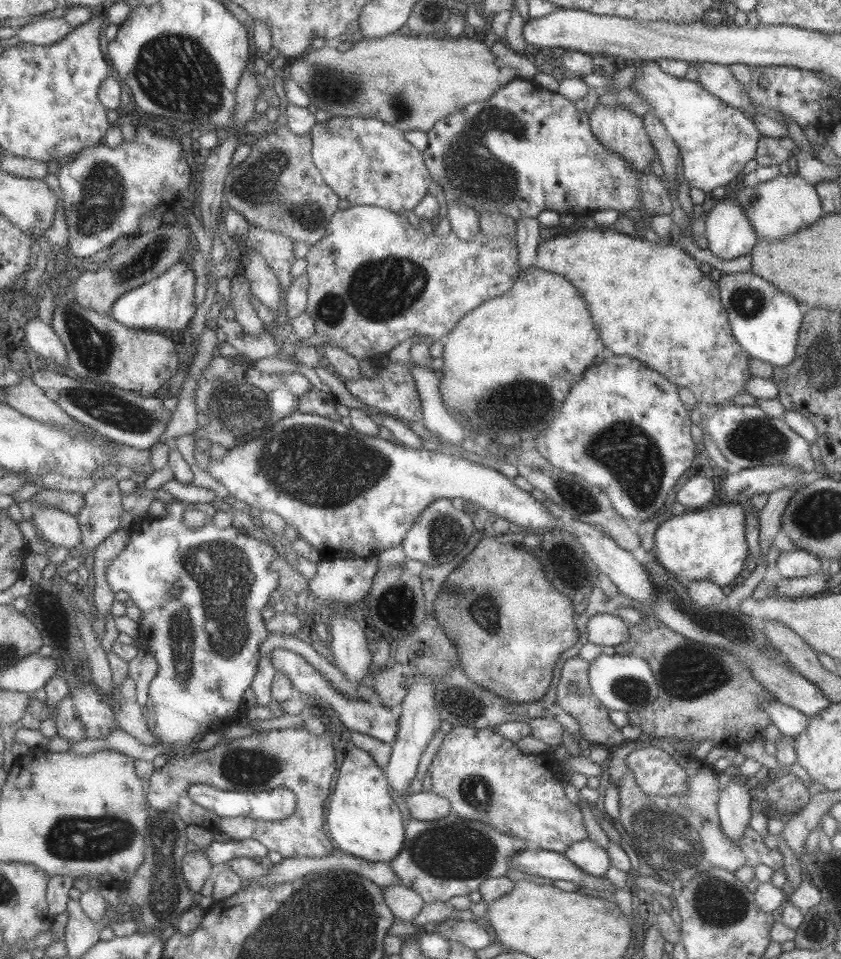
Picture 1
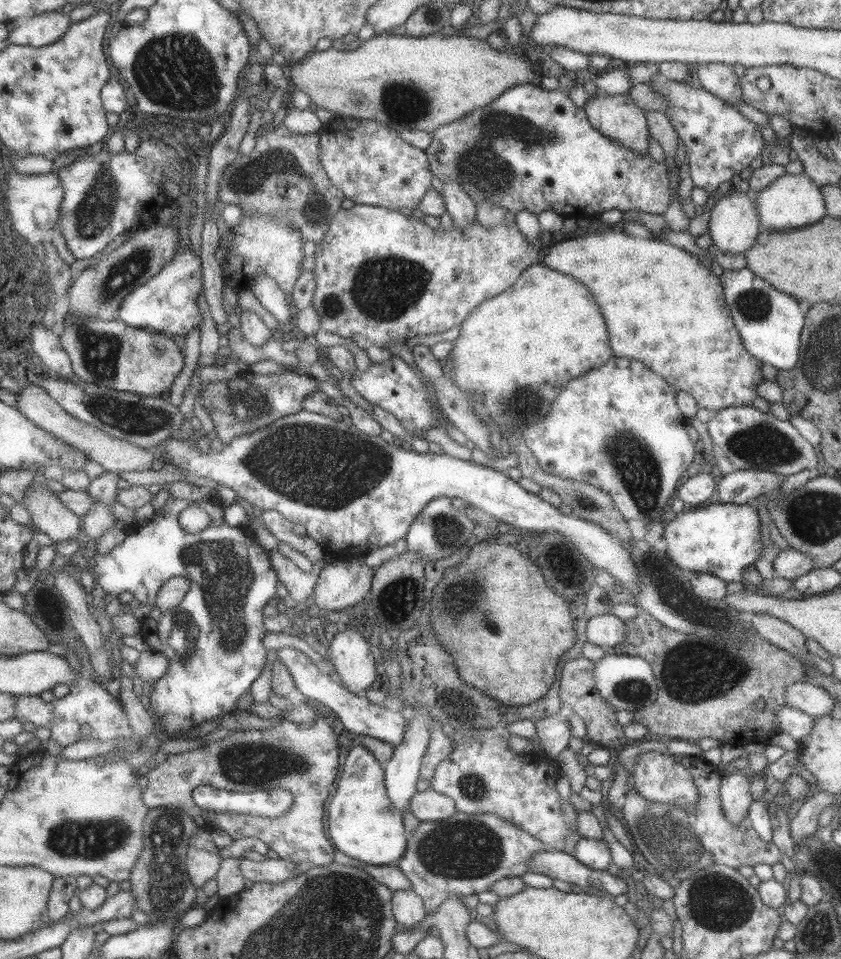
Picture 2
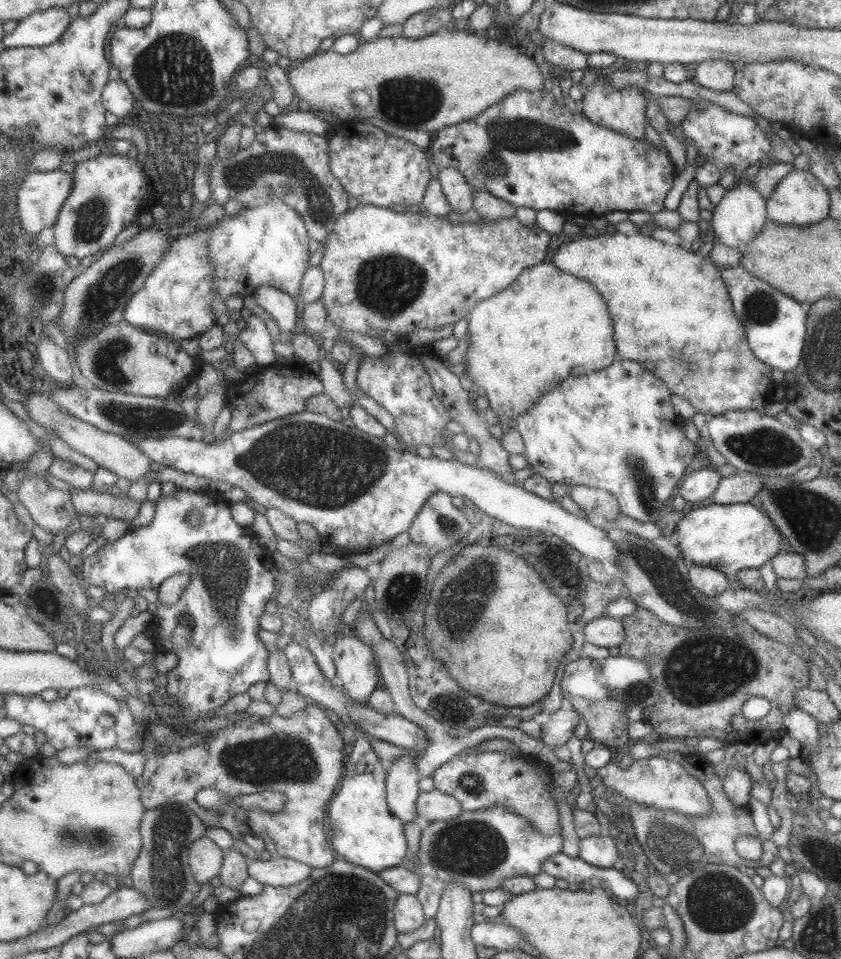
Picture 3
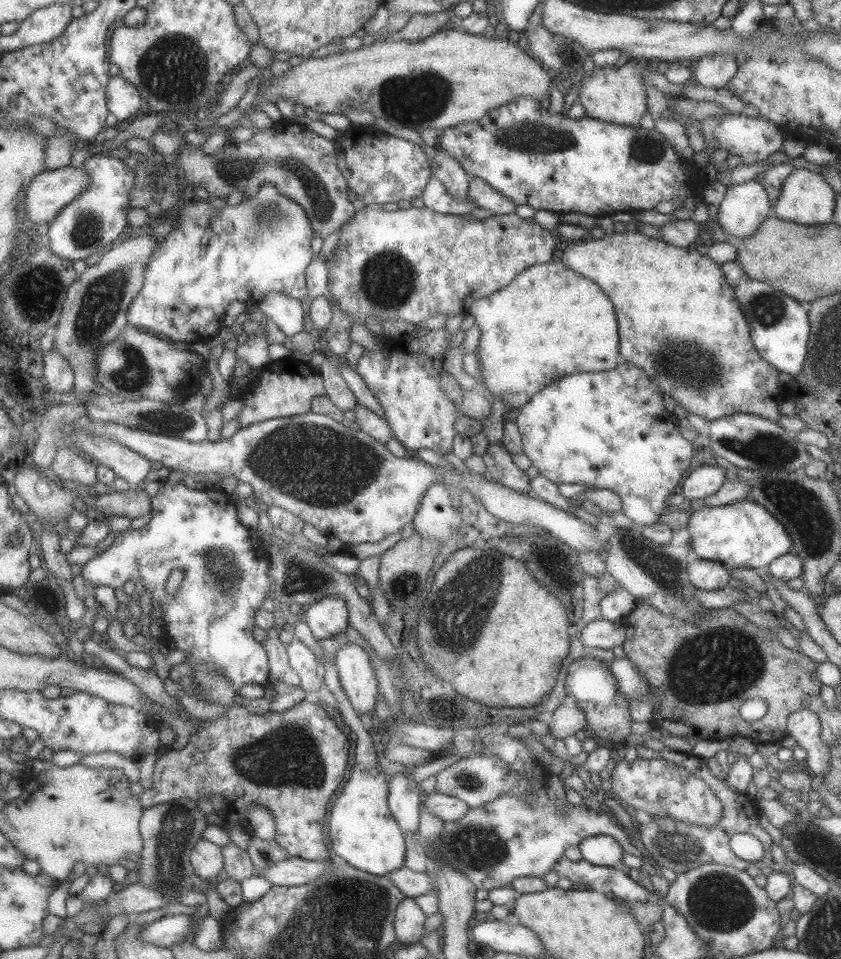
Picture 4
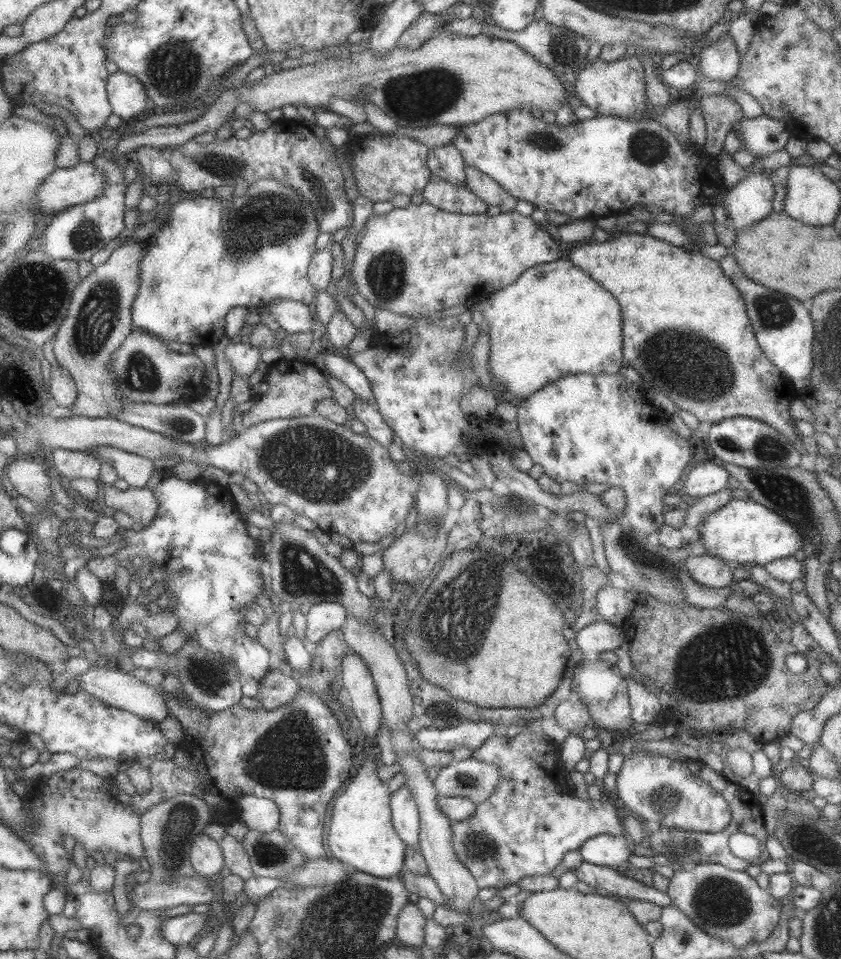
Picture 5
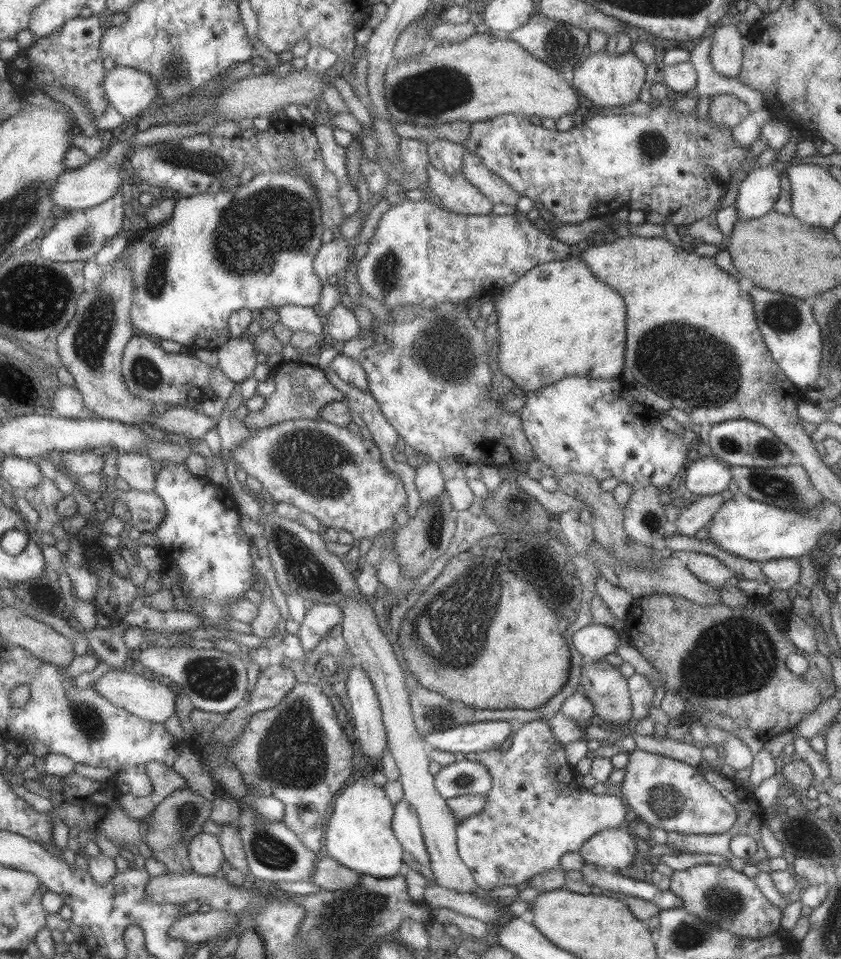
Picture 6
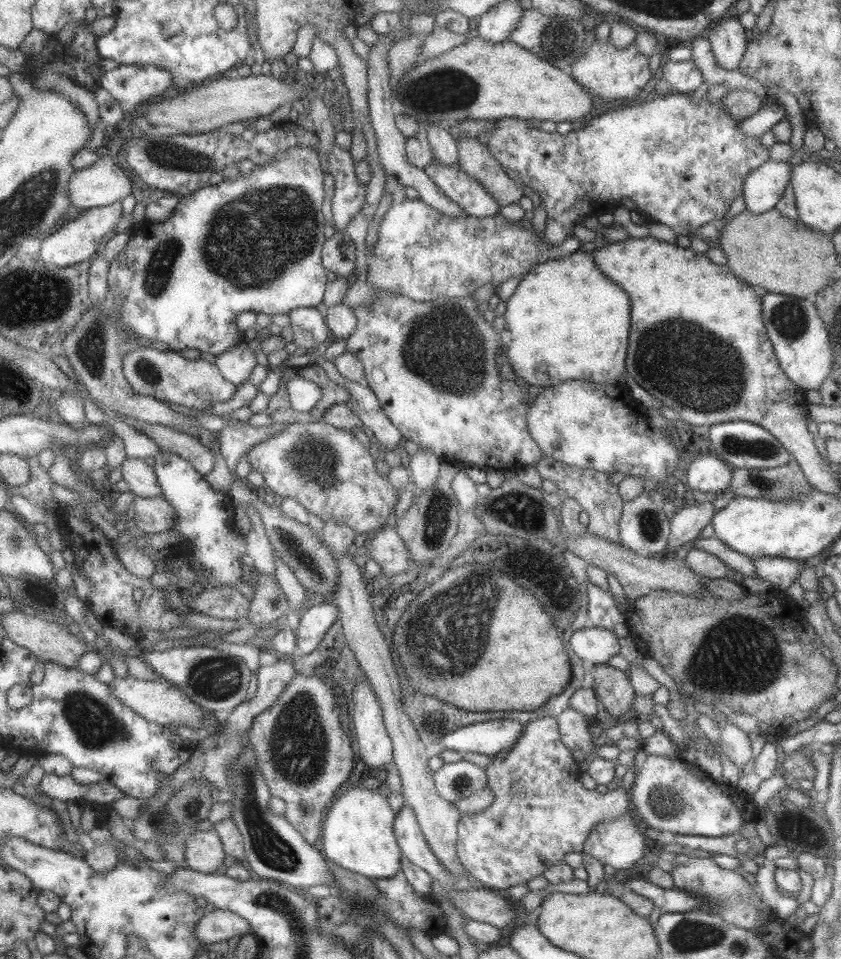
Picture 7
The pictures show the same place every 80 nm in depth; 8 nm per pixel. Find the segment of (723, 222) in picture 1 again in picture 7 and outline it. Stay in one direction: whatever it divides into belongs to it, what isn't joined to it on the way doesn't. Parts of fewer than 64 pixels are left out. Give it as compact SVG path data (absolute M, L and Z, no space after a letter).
M767 160L744 179L743 204L753 215L774 209L791 180L793 166L789 162Z

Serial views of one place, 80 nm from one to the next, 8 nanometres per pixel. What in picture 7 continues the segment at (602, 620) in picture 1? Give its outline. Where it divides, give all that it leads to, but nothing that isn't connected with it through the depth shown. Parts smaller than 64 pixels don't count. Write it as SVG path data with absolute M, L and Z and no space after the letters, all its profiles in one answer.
M592 626L573 632L569 645L577 658L592 664L607 663L619 653L618 638L613 632Z

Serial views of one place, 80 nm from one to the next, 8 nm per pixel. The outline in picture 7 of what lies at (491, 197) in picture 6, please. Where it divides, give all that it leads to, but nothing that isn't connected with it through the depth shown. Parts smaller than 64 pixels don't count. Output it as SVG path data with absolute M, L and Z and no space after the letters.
M457 137L457 164L467 176L475 179L493 197L499 207L518 203L522 198L522 187L515 184L503 168L491 157L487 147L479 145L477 138Z

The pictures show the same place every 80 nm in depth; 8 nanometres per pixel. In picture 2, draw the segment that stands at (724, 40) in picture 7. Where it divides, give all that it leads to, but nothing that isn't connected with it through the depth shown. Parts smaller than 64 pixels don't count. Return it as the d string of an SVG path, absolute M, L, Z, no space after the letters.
M709 62L700 64L696 78L701 88L720 98L724 103L736 104L742 100L740 80L731 65Z

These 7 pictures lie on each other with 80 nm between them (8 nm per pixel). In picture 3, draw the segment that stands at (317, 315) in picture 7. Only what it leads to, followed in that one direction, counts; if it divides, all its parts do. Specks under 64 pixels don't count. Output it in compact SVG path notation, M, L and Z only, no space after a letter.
M265 284L257 287L253 296L265 315L273 318L281 331L293 334L295 320L297 320L297 306L291 296Z

